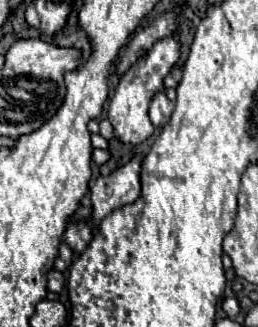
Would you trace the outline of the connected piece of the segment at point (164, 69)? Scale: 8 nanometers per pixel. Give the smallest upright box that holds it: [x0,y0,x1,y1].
[108,34,180,144]

